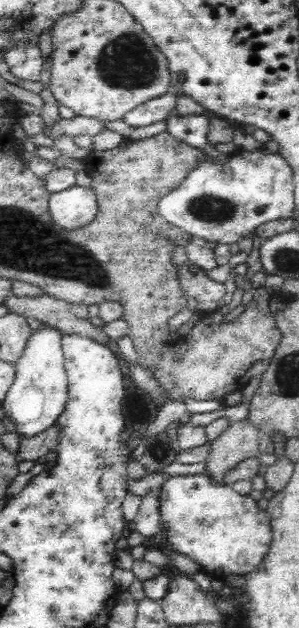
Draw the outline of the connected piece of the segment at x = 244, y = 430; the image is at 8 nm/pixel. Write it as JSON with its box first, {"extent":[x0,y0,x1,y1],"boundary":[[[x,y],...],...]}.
{"extent":[206,419,259,481],"boundary":[[[245,419],[231,423],[230,427],[210,443],[209,453],[206,457],[207,474],[218,481],[221,475],[247,458],[257,458],[259,449],[259,427]]]}

